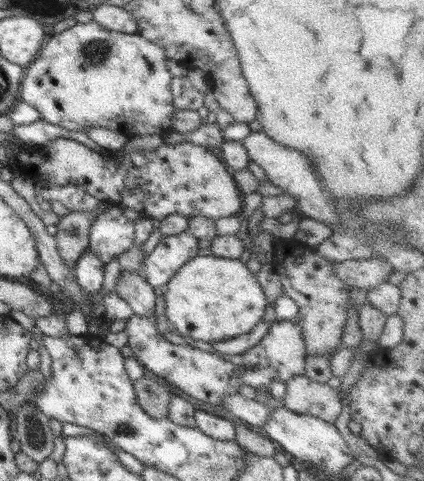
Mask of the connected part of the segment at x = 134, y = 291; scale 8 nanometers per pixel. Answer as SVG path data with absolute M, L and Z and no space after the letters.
M138 271L121 272L116 284L116 293L129 303L135 315L157 318L154 287L141 277Z

